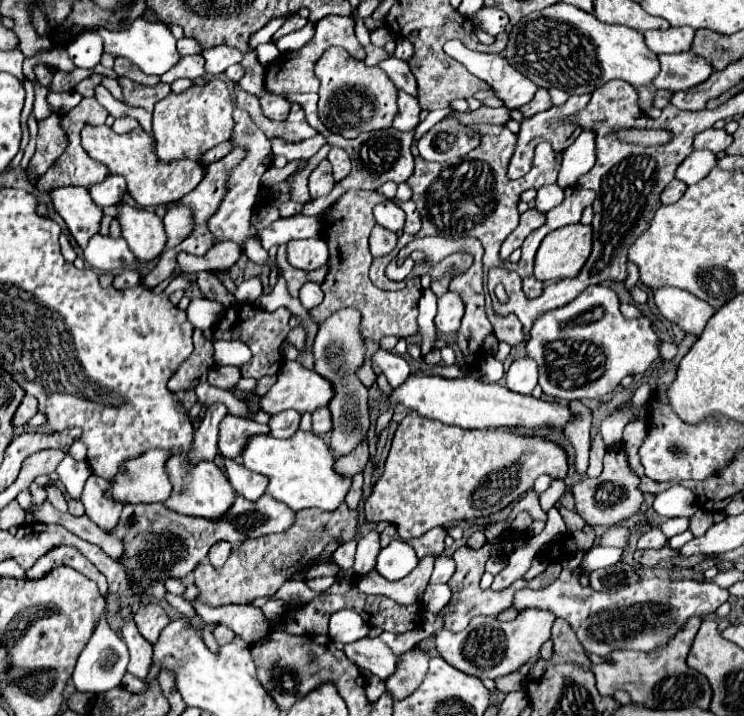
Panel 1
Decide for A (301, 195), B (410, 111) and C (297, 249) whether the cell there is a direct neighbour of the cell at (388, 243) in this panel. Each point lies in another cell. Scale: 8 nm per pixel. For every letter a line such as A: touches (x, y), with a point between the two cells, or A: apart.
A: apart
B: apart
C: apart

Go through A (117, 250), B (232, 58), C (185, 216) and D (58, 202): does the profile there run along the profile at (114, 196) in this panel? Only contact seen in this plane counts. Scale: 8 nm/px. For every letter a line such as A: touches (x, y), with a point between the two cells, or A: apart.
A: apart
B: apart
C: apart
D: touches (92, 199)

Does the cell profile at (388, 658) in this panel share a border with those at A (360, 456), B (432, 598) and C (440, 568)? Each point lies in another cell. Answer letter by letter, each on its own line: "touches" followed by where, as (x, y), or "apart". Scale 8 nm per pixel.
A: apart
B: apart
C: apart

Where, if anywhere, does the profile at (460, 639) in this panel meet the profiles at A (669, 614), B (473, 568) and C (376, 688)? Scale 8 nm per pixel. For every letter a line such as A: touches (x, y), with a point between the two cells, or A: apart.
A: touches (540, 609)
B: touches (469, 622)
C: apart

